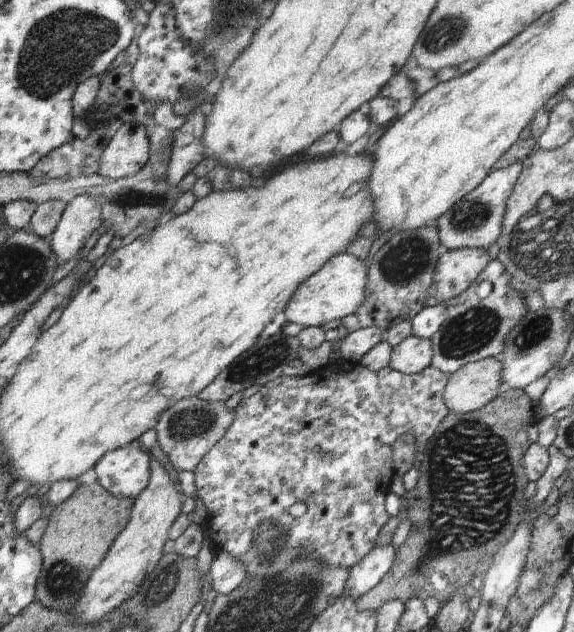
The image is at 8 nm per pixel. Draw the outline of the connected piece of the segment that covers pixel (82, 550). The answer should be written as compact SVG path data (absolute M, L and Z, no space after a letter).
M96 481L79 485L64 503L53 508L38 547L43 562L35 587L35 601L50 609L73 610L91 573L102 563L116 536L126 527L133 505L134 499L113 496Z

